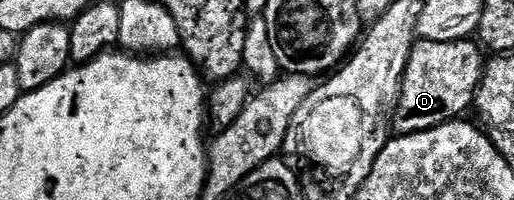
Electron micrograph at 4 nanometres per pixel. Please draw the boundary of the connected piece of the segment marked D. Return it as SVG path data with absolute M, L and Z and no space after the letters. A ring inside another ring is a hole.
M472 38L454 42L417 39L404 71L404 81L400 83L400 96L390 117L391 131L397 137L415 136L463 117L464 111L473 107L480 79L484 77L486 56L483 54L481 45Z

